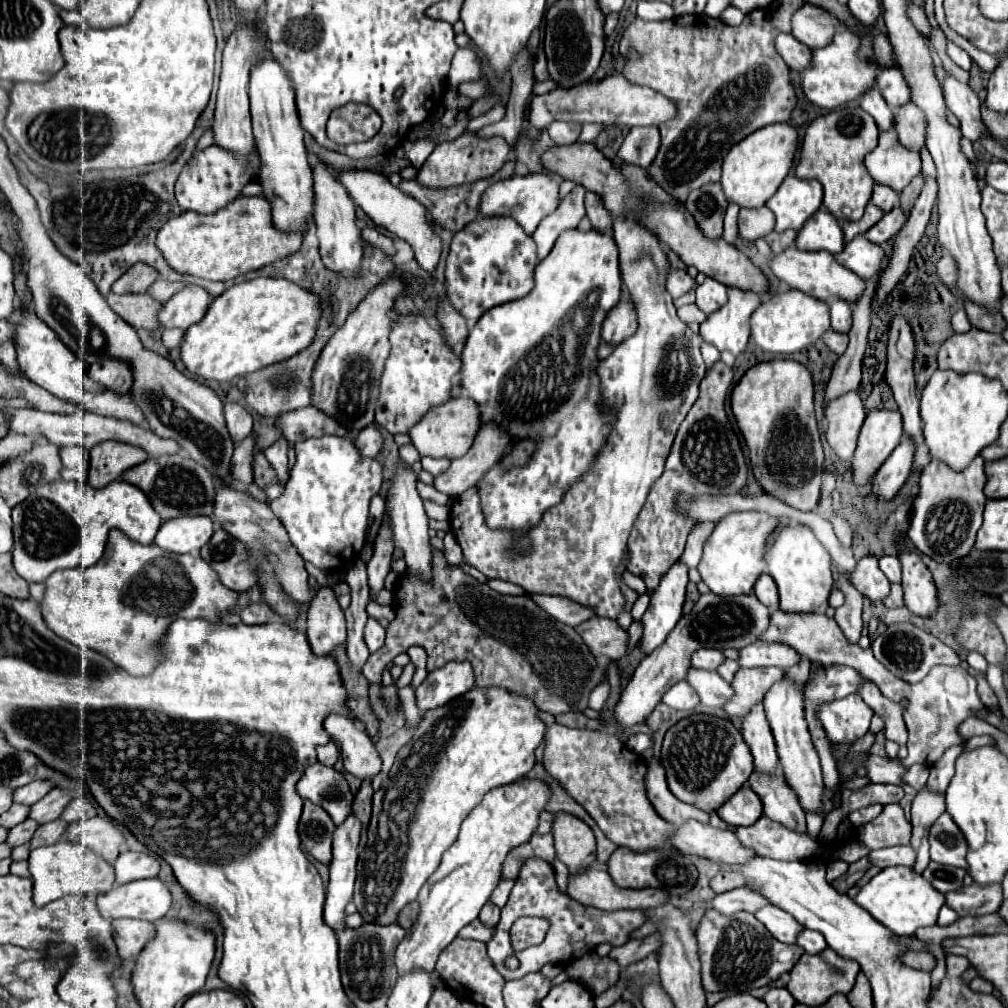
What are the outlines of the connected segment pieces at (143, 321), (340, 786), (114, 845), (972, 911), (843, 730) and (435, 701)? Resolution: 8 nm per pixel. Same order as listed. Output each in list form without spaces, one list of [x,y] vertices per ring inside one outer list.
[[[111,293],[107,297],[107,303],[121,319],[125,319],[135,329],[155,331],[161,327],[157,319],[161,303],[149,297],[149,293],[139,293],[139,295],[113,295]]]
[[[321,763],[311,765],[299,779],[297,793],[301,799],[309,799],[311,803],[323,807],[335,825],[351,813],[353,793],[345,777],[333,767],[325,767]]]
[[[93,817],[71,823],[63,839],[79,841],[87,847],[93,847],[93,851],[97,851],[97,855],[101,855],[109,863],[113,863],[119,857],[125,845],[125,835],[111,817]]]
[[[973,883],[971,887],[961,887],[959,891],[947,893],[947,905],[955,909],[961,917],[967,915],[989,915],[997,913],[1001,903],[1003,903],[1003,889],[1001,883],[989,883],[989,885],[979,885]]]
[[[847,695],[819,709],[819,719],[831,743],[853,743],[861,739],[869,729],[871,717],[871,707],[859,695]]]
[[[449,661],[437,671],[431,671],[427,679],[417,687],[417,705],[421,711],[445,705],[449,699],[469,691],[473,687],[473,667],[467,661]]]

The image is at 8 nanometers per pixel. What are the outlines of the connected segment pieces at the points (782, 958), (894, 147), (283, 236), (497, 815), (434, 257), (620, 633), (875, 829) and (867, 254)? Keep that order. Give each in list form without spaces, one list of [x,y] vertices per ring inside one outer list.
[[[715,909],[705,911],[695,935],[699,943],[701,977],[705,991],[743,993],[755,987],[769,985],[781,973],[791,971],[793,963],[797,963],[803,953],[799,945],[777,941],[767,931],[767,927],[759,919],[755,919],[755,915],[745,911],[737,911],[733,915],[723,915]]]
[[[891,129],[879,135],[879,145],[865,157],[865,167],[877,183],[901,193],[921,171],[921,157],[905,149]]]
[[[239,197],[213,215],[185,211],[179,217],[169,219],[157,233],[157,247],[175,271],[209,281],[229,281],[281,261],[287,255],[297,253],[301,243],[301,233],[285,233],[273,227],[271,203],[267,197]]]
[[[519,779],[489,791],[483,801],[467,815],[461,825],[459,839],[445,851],[441,865],[419,891],[419,915],[395,953],[399,973],[415,967],[433,971],[439,953],[471,923],[481,907],[489,901],[493,889],[501,881],[501,867],[507,853],[531,839],[539,825],[539,813],[551,799],[551,789],[539,779]]]
[[[335,171],[335,173],[349,191],[351,199],[375,221],[375,225],[383,225],[391,233],[405,239],[413,247],[415,259],[422,269],[427,272],[436,269],[441,255],[441,239],[439,235],[435,235],[431,221],[427,219],[427,209],[417,199],[399,191],[395,185],[391,185],[391,181],[385,175],[373,171],[341,171],[341,173]]]
[[[593,617],[575,627],[595,657],[609,657],[617,661],[629,653],[629,633],[617,621],[607,617]]]
[[[885,805],[877,819],[873,819],[871,823],[865,823],[855,831],[855,837],[863,839],[863,843],[869,849],[909,845],[911,823],[905,817],[901,805]]]
[[[857,235],[851,243],[845,245],[845,249],[839,255],[835,255],[837,263],[851,269],[863,279],[873,279],[881,271],[883,257],[885,249],[865,239],[865,235]]]

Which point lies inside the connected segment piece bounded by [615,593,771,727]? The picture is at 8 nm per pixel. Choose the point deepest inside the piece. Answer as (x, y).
(736, 621)

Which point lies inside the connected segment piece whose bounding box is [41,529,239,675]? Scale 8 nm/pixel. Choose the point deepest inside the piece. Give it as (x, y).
(122, 606)

